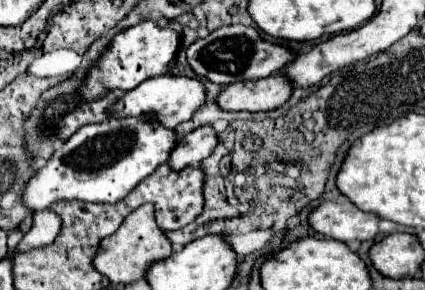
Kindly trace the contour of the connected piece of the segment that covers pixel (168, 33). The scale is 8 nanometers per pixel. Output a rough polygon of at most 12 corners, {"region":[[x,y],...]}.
{"region":[[143,21],[111,41],[79,91],[131,91],[175,65],[181,33]]}

